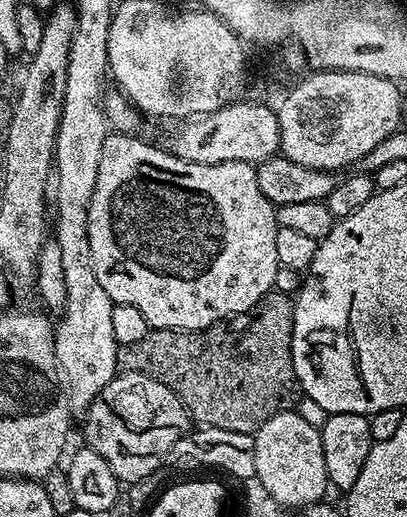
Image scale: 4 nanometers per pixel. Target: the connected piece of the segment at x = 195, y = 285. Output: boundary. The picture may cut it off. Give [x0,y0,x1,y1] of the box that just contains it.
[89,132,281,331]

